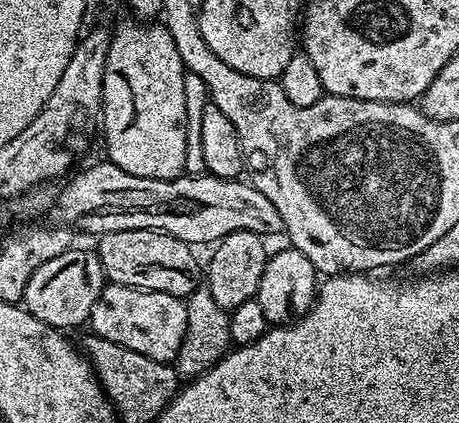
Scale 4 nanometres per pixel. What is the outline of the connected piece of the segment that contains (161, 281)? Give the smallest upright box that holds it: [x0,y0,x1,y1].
[94,230,202,299]

